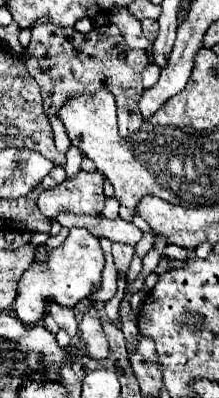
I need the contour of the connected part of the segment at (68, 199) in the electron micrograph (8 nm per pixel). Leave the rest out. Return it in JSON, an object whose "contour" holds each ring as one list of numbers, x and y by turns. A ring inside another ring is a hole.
{"contour":[[81,171,75,179,43,191,37,199,37,207,49,221,57,219,59,213,71,215,99,215,105,203,103,175]]}

